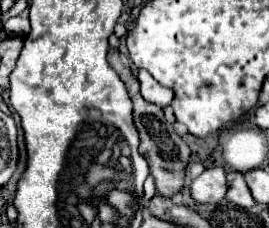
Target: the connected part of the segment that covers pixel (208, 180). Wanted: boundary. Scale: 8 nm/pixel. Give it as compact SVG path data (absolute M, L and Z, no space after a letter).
M208 168L190 184L192 198L202 204L218 204L226 196L226 172L224 168Z

